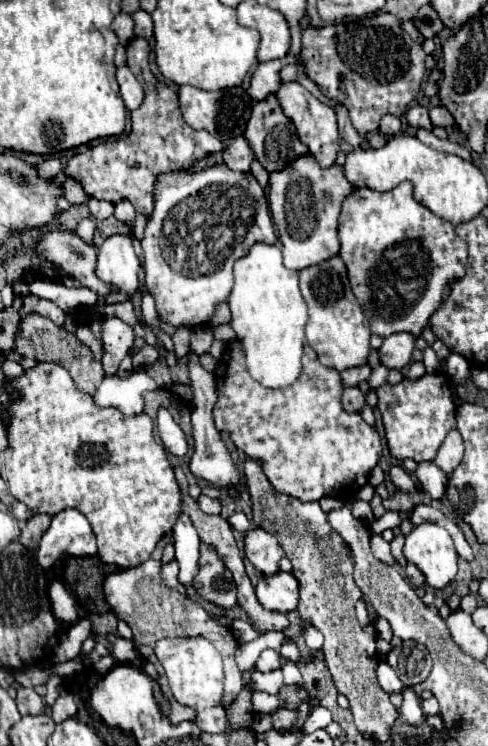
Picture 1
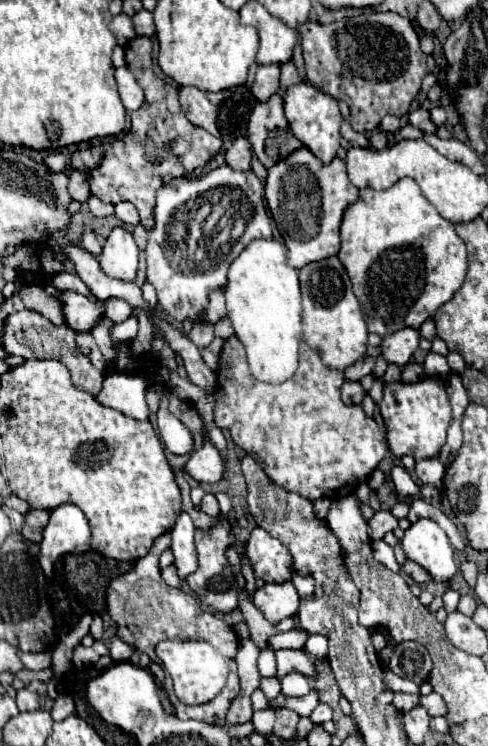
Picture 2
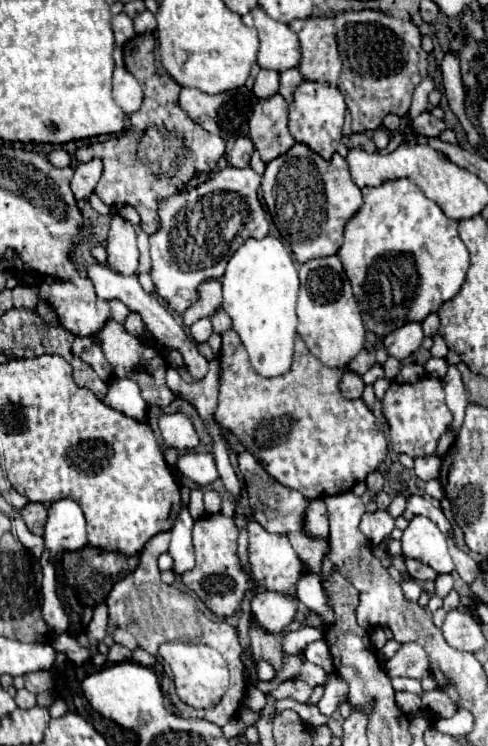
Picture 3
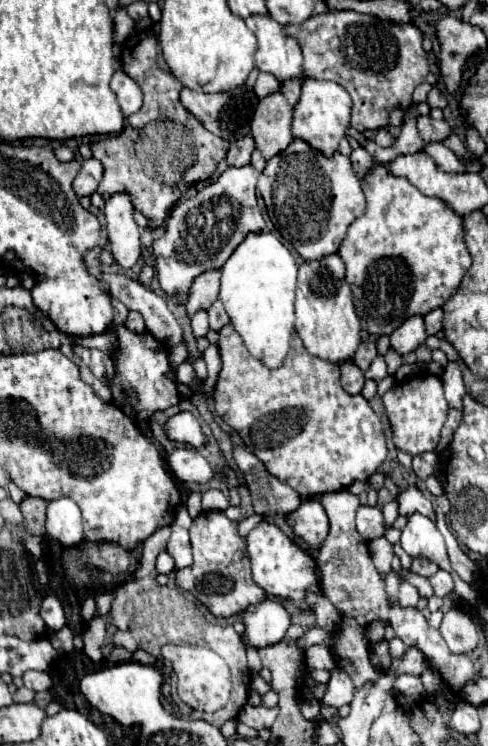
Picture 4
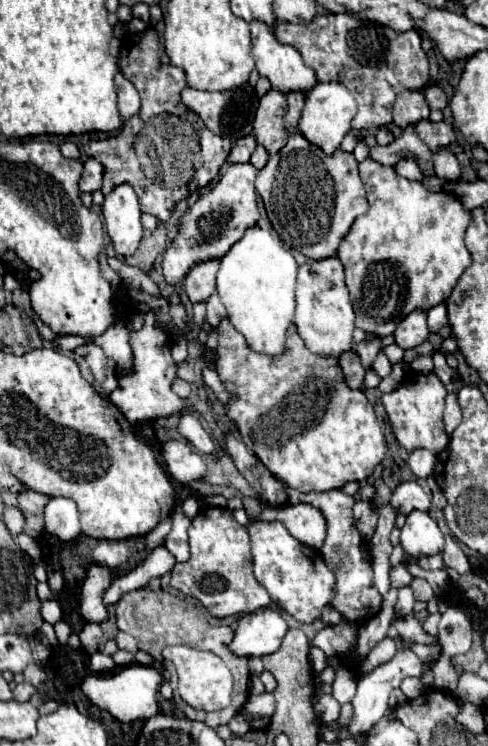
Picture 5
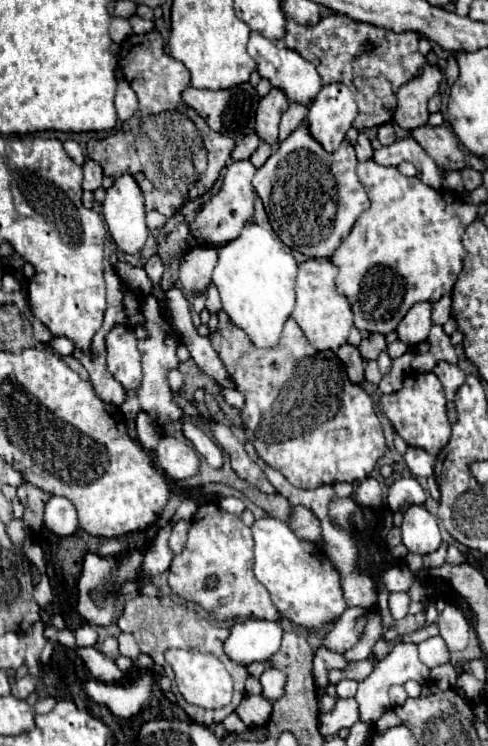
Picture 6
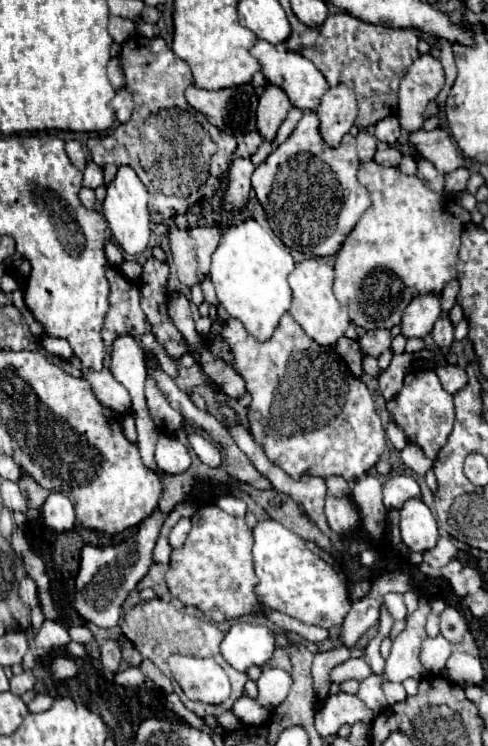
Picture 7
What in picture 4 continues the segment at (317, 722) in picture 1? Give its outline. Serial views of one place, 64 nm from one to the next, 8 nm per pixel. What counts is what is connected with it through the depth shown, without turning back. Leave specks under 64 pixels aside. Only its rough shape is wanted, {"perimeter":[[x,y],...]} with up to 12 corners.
{"perimeter":[[342,668],[328,682],[322,704],[350,704],[354,684]]}

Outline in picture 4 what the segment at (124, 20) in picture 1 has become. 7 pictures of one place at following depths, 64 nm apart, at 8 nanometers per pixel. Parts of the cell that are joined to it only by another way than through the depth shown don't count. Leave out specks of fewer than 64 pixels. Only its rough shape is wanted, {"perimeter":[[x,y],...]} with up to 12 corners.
{"perimeter":[[124,6],[116,10],[114,34],[118,42],[132,34],[134,20]]}

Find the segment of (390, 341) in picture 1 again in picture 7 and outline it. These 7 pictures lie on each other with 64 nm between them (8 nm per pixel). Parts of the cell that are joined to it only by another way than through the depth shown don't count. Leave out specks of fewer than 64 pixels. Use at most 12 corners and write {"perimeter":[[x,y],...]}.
{"perimeter":[[416,296],[402,316],[406,338],[424,338],[440,316],[440,296]]}

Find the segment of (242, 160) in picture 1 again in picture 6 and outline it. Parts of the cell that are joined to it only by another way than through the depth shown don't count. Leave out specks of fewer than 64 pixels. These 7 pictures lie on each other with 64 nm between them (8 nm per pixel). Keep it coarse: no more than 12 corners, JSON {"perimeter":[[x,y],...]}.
{"perimeter":[[258,134],[238,140],[232,160],[248,160],[260,146]]}

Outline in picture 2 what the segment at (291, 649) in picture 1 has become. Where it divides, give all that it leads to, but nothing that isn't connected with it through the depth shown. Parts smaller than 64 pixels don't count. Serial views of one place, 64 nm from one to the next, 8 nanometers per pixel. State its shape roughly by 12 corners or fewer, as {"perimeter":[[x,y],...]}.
{"perimeter":[[278,650],[276,678],[298,672],[318,676],[302,650]]}

